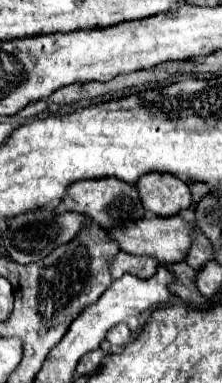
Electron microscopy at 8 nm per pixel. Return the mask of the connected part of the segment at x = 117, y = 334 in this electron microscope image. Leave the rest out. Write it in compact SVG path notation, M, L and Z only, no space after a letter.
M116 325L116 327L110 329L110 333L106 335L106 339L110 341L112 347L122 347L122 345L126 345L126 343L130 341L130 337L132 337L132 333L130 333L130 329L128 329L126 325Z

